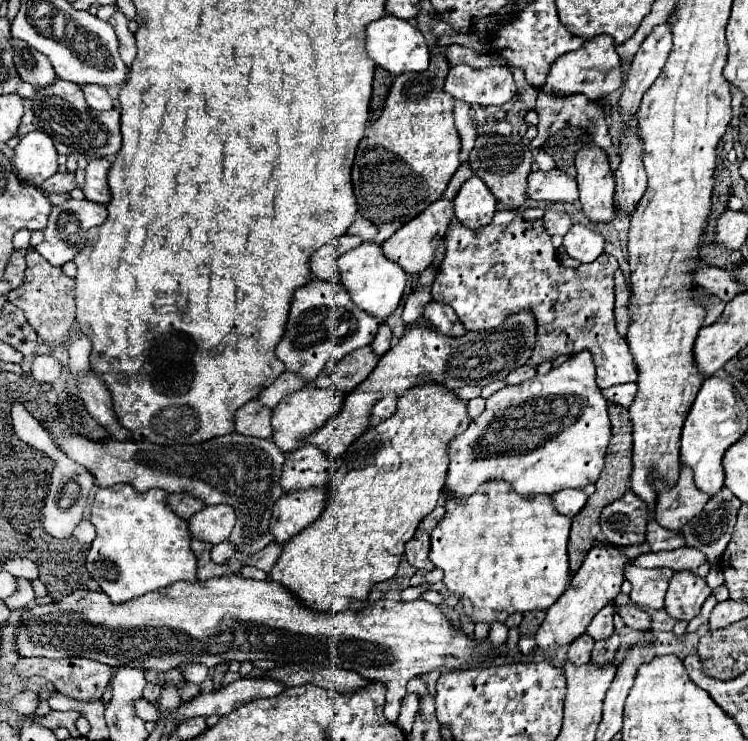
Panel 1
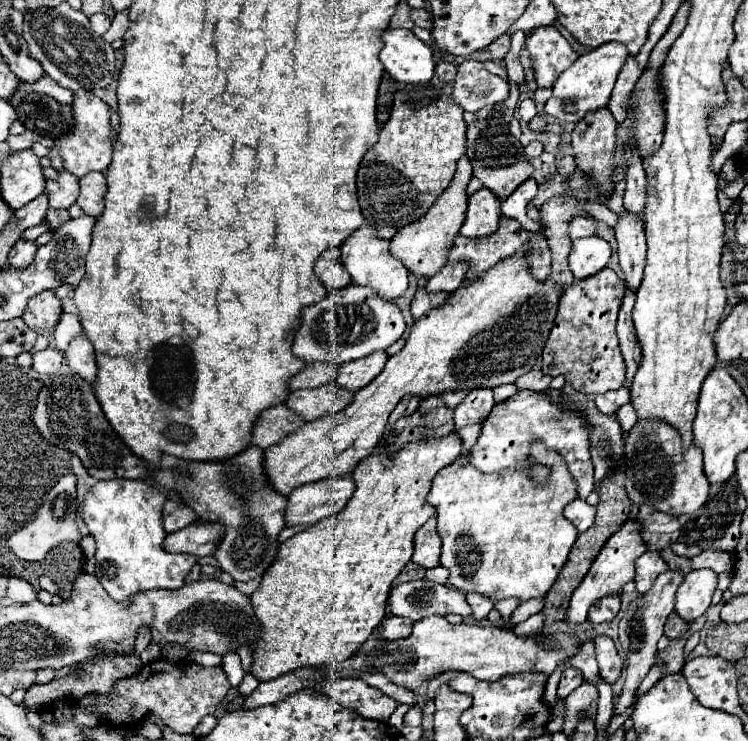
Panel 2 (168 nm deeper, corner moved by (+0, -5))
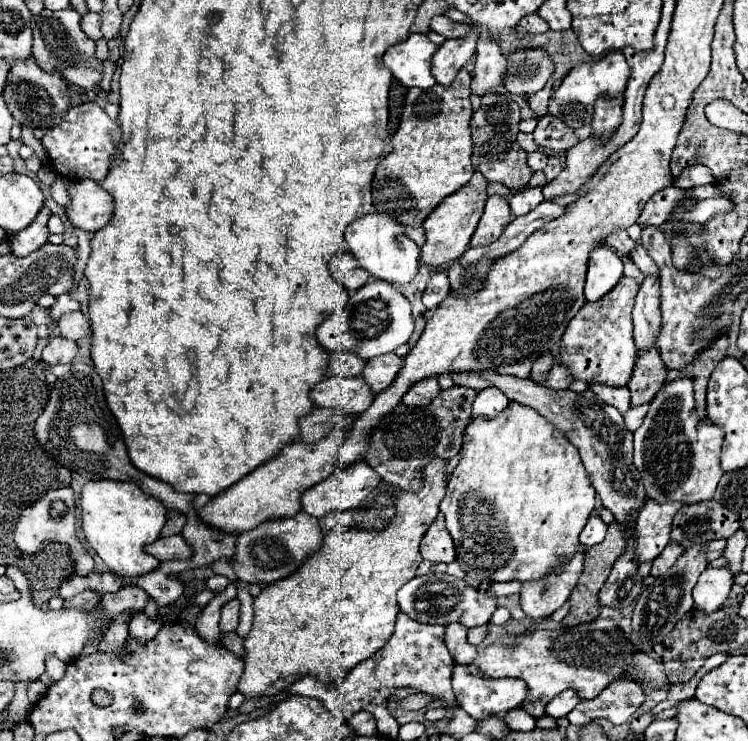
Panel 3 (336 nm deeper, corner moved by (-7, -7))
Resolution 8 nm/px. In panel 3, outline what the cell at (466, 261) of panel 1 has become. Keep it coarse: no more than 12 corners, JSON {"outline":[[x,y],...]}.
{"outline":[[639,282],[585,302],[559,360],[577,380],[625,386]]}

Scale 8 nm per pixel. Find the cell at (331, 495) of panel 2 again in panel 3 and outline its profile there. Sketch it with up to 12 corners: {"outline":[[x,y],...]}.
{"outline":[[357,460],[301,496],[307,514],[357,508],[381,476]]}

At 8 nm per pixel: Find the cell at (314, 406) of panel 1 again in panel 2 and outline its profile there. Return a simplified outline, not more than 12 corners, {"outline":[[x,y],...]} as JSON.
{"outline":[[332,380],[290,392],[284,404],[304,422],[344,410],[354,392]]}

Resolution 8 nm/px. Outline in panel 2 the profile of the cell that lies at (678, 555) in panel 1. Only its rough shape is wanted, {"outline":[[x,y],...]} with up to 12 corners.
{"outline":[[704,550],[690,560],[696,568],[722,574],[732,568],[730,554]]}

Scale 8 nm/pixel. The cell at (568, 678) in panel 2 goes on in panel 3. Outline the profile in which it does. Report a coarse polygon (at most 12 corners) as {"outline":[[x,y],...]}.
{"outline":[[565,690],[547,704],[545,714],[563,718],[579,704],[575,690]]}

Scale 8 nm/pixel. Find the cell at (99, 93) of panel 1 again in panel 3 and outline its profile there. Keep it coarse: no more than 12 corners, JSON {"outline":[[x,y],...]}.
{"outline":[[97,102],[41,142],[59,176],[101,182],[119,124]]}

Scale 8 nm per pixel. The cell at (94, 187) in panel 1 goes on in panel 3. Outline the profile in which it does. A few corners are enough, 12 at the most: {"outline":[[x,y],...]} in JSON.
{"outline":[[93,180],[67,186],[73,228],[97,232],[113,198]]}

